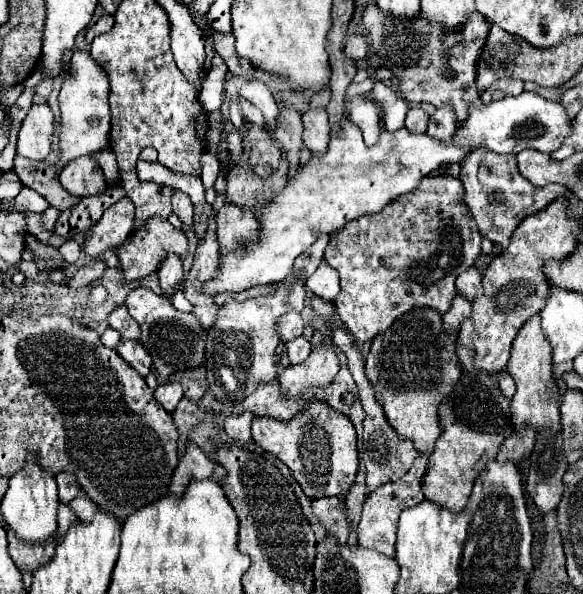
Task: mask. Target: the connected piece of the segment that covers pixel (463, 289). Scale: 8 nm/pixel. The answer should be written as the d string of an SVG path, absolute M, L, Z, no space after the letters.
M470 267L468 271L460 273L456 277L456 291L458 295L466 297L468 301L474 301L482 295L482 275L476 267Z

